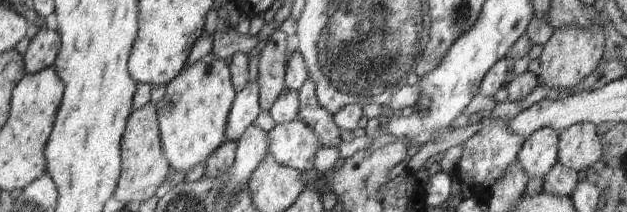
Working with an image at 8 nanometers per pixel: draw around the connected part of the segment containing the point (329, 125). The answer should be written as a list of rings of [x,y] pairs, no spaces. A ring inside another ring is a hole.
[[[310,79],[305,81],[298,94],[299,118],[315,130],[324,147],[338,147],[341,142],[340,129],[335,125],[334,114],[319,105],[314,83]]]

